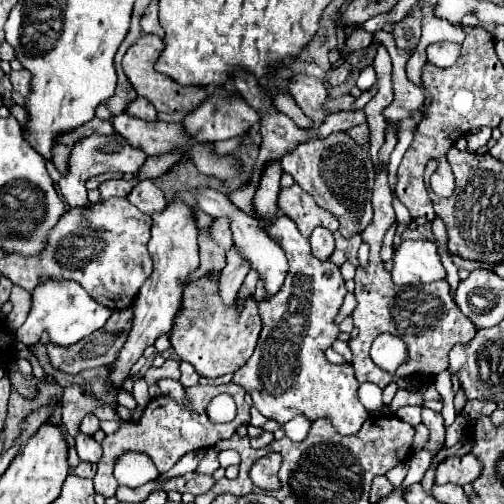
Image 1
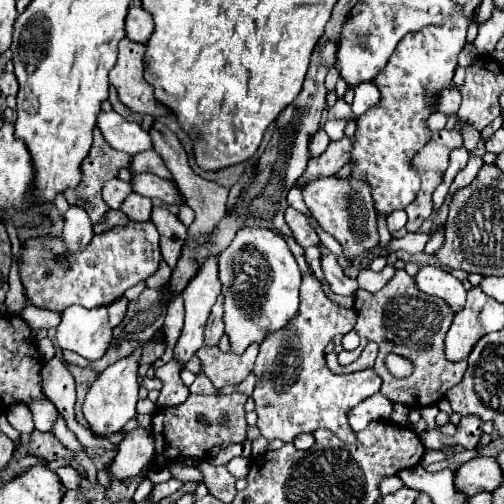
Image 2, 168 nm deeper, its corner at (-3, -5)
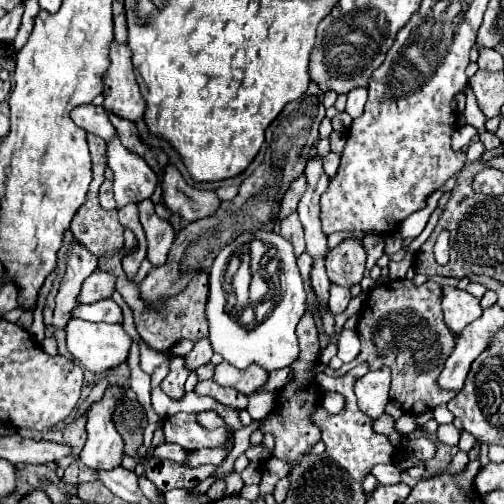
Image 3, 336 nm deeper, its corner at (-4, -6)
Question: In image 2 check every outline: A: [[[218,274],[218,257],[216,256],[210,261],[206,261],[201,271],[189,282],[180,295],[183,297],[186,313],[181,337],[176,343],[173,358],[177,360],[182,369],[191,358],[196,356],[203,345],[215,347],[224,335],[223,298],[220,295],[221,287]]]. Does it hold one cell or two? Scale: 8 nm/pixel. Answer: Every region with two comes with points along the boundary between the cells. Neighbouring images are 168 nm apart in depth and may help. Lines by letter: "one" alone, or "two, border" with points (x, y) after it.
A: two, border (220, 295), (211, 306), (203, 326), (203, 344)

